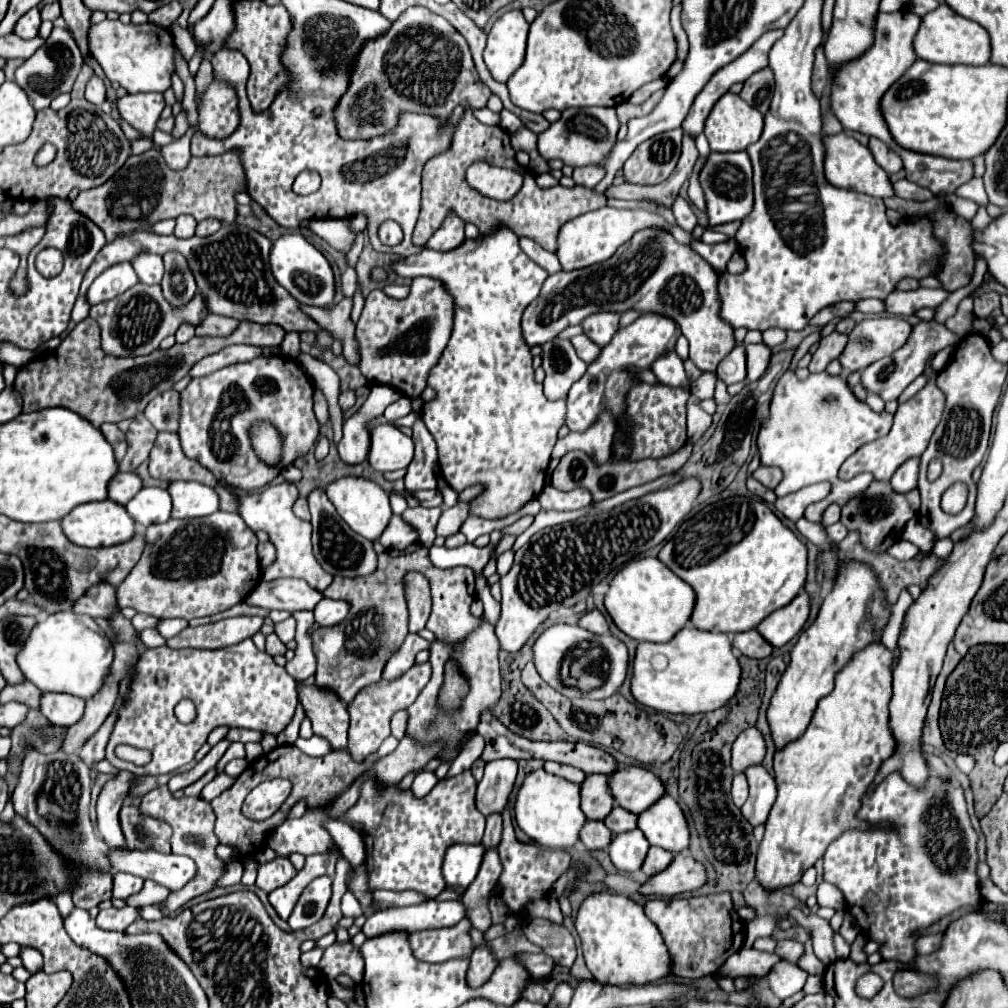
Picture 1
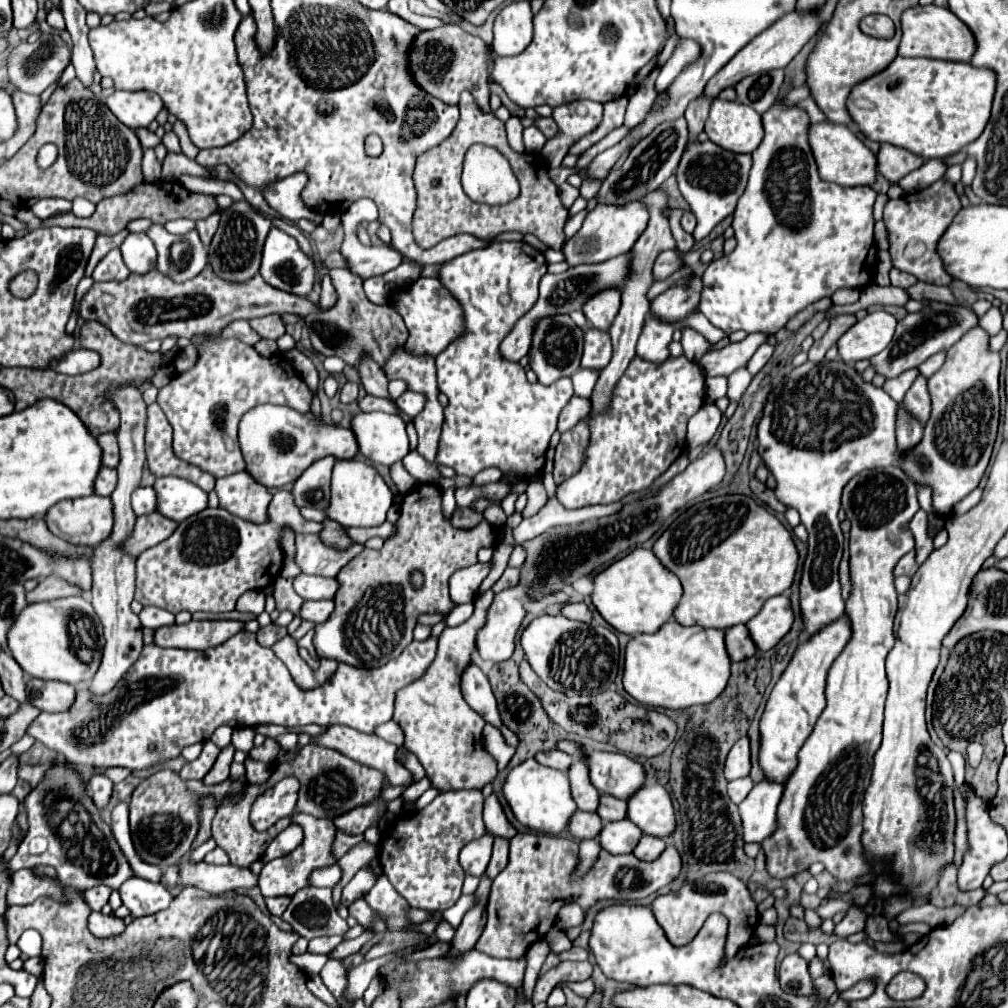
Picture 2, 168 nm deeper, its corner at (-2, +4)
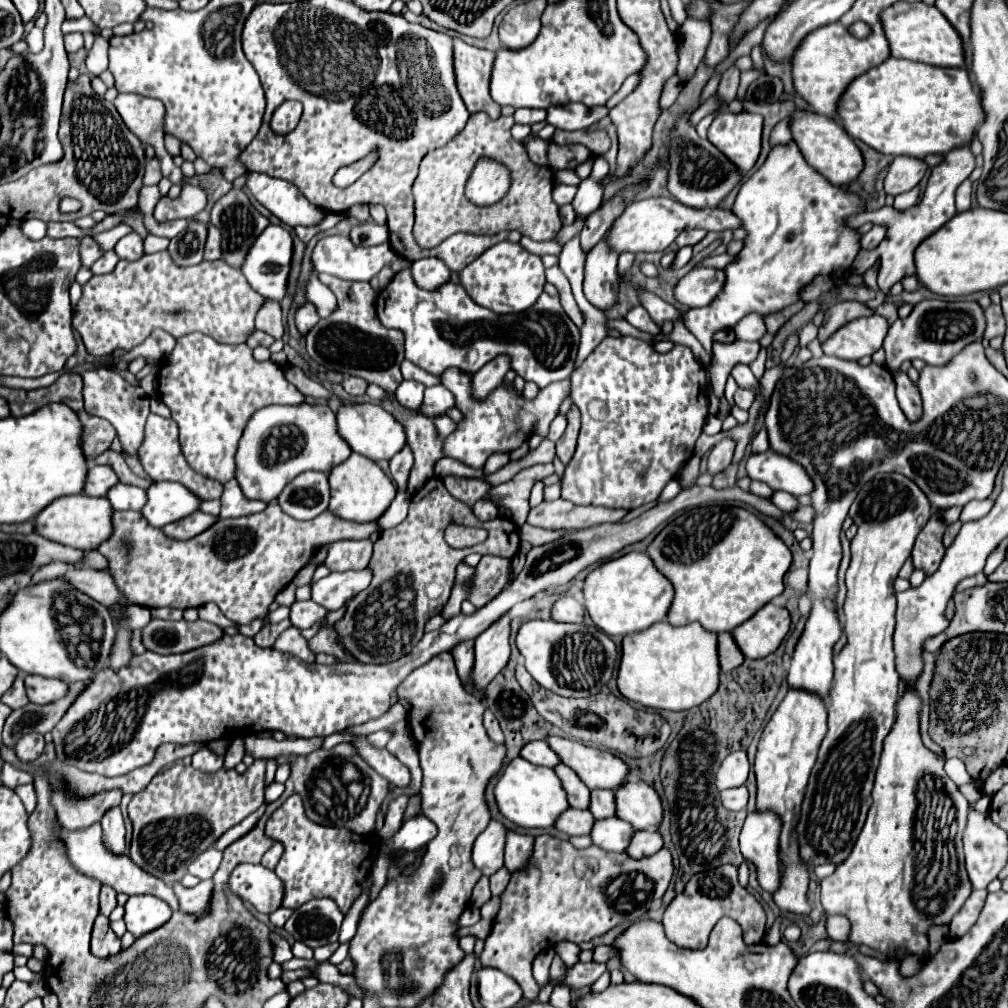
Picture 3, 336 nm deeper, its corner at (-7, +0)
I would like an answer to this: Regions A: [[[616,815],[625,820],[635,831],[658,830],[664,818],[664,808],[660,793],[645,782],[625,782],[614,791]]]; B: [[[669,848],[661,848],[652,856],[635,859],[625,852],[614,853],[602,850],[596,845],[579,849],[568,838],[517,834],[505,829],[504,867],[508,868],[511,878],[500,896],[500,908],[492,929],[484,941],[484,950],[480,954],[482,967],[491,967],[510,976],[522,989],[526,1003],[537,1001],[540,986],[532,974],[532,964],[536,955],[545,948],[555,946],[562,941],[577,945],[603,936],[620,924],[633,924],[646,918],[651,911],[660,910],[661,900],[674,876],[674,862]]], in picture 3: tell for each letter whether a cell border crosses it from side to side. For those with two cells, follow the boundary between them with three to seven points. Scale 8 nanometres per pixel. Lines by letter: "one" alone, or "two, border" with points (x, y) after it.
A: one
B: two, border (535, 838), (526, 862), (511, 873)

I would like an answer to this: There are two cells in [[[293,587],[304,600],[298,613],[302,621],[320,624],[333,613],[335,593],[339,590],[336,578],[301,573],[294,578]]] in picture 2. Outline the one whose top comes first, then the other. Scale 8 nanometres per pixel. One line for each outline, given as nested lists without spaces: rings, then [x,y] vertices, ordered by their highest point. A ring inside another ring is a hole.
[[[301,573],[294,578],[293,587],[304,601],[334,600],[335,593],[339,590],[339,582],[336,578]]]
[[[307,600],[301,605],[298,616],[300,616],[302,621],[306,620],[312,623],[314,622],[315,624],[320,624],[325,622],[330,614],[333,613],[334,606],[334,600]]]

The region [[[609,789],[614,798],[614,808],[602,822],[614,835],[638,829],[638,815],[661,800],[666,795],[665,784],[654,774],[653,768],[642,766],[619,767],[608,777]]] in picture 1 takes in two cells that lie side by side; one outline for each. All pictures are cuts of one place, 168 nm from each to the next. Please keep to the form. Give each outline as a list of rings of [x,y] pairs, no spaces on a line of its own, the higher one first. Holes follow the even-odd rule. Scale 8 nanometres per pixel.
[[[619,767],[608,777],[608,783],[614,805],[636,815],[653,807],[666,795],[665,784],[651,767]]]
[[[614,805],[609,816],[605,817],[605,826],[609,828],[614,835],[621,835],[622,832],[633,831],[638,829],[638,815],[633,812],[625,811],[621,806]]]

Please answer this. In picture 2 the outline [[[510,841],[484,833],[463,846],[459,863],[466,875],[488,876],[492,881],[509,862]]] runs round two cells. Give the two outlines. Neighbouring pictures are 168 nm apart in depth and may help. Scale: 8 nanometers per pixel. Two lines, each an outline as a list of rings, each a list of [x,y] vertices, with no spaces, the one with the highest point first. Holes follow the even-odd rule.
[[[484,833],[483,836],[470,840],[463,846],[459,863],[466,875],[482,877],[492,856],[494,836]]]
[[[494,837],[492,856],[489,865],[485,869],[484,875],[492,881],[502,872],[509,862],[510,841]]]

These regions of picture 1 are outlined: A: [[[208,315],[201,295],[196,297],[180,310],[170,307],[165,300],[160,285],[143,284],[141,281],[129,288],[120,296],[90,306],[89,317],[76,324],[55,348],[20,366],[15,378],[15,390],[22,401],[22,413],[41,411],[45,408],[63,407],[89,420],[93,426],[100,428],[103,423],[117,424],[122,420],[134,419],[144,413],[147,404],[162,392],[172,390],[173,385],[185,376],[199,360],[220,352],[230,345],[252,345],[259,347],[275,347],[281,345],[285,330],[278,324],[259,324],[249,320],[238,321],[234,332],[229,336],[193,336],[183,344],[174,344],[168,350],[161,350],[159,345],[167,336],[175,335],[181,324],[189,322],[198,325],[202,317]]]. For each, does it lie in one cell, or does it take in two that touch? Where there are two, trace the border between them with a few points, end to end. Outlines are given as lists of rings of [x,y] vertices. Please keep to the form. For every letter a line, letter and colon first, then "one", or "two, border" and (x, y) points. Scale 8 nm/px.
A: two, border (89, 317), (98, 325), (100, 347), (111, 355), (138, 356), (159, 349)

